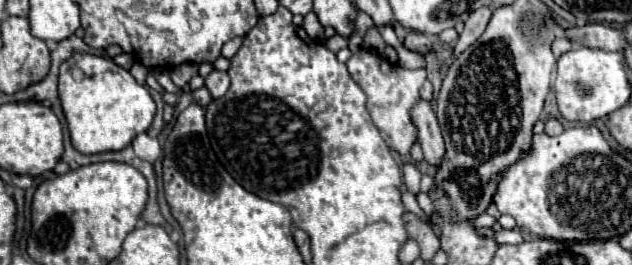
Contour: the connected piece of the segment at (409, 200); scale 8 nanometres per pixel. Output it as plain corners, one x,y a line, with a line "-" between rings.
409,191
402,194
402,202
406,210
418,215
423,220
430,222
430,218
419,207
415,195
412,195

